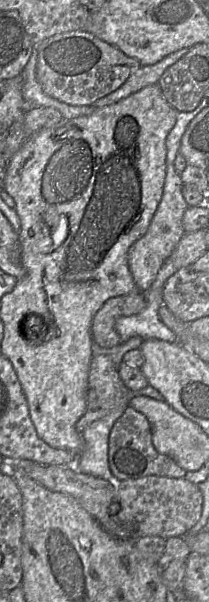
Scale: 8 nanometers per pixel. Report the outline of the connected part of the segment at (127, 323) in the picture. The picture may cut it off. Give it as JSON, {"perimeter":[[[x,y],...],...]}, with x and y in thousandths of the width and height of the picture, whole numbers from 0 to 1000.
{"perimeter":[[[785,434],[718,478],[689,487],[699,510],[660,522],[565,527],[550,548],[579,570],[665,558],[684,565],[756,563],[813,570],[852,568],[842,555],[761,527],[761,512],[780,507],[780,480],[804,462],[842,450],[823,434]]]}

